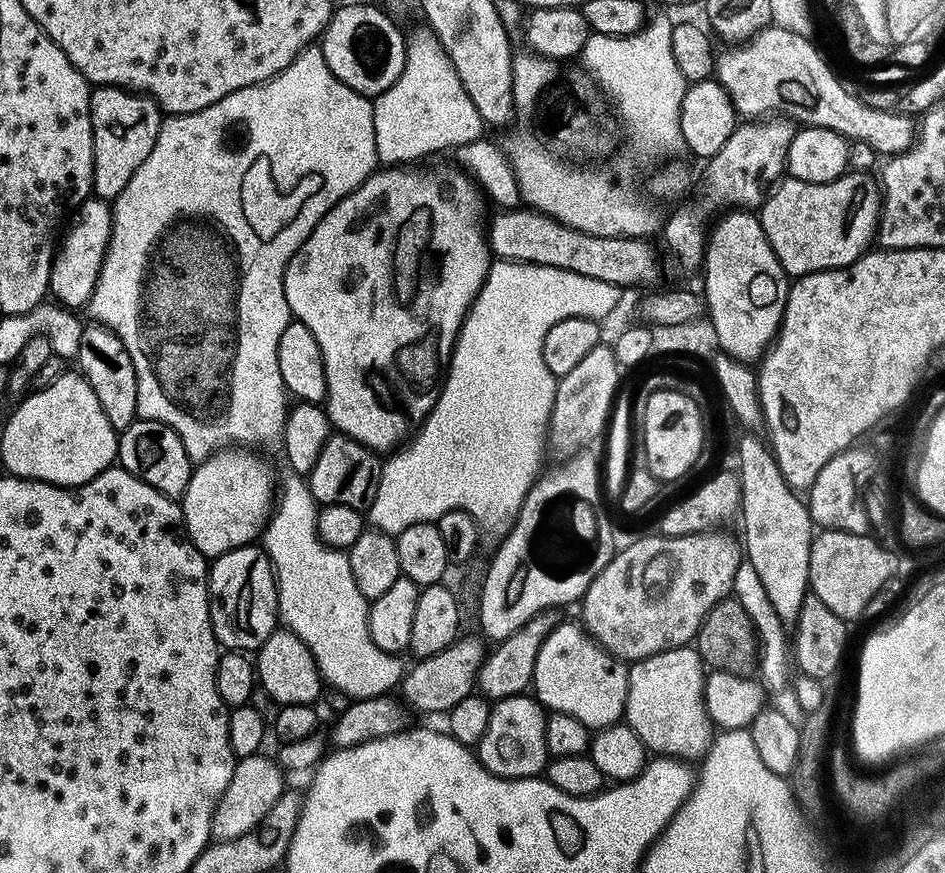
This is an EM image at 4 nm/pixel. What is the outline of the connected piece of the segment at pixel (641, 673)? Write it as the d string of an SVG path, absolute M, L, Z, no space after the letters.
M695 647L654 653L628 669L628 697L624 720L642 738L649 753L685 762L699 761L714 739L714 725L704 704L706 665Z

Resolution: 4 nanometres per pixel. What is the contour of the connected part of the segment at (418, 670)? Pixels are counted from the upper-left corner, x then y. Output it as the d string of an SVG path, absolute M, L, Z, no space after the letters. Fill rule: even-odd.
M461 635L446 650L433 656L417 659L416 665L409 667L402 681L402 700L408 708L417 712L441 712L447 714L467 696L473 695L476 679L484 664L485 641L479 635ZM480 640L481 641L480 641ZM484 643L484 644L483 644Z

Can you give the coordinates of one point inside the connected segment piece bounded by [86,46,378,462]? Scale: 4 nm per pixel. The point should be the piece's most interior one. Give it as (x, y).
(192, 281)

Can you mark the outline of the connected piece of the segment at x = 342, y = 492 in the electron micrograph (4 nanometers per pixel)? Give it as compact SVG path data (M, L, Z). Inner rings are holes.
M332 434L322 446L312 472L306 476L308 489L317 505L350 506L363 513L371 508L374 494L378 494L381 467L381 457L365 444L343 434Z

